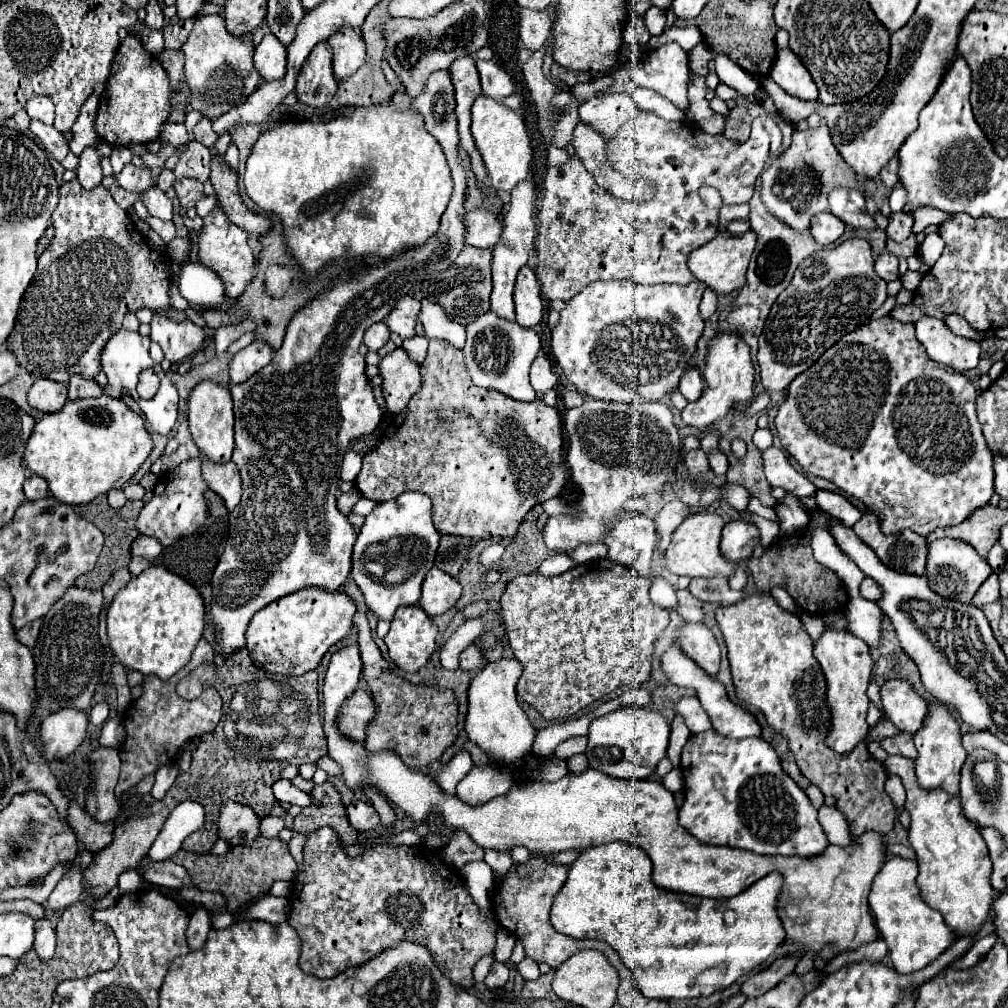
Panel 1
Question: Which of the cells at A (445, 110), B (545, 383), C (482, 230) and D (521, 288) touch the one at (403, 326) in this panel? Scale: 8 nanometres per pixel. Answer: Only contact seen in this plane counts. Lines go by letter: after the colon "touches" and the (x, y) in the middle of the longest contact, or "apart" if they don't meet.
A: touches (395, 306)
B: apart
C: apart
D: apart

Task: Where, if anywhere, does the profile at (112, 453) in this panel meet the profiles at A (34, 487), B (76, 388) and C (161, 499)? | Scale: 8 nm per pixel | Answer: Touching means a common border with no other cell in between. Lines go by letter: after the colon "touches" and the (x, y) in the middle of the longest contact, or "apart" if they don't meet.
A: touches (44, 480)
B: touches (86, 397)
C: apart

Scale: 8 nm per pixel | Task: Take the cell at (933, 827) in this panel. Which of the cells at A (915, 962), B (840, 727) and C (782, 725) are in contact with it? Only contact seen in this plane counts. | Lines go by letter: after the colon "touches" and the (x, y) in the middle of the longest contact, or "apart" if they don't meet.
A: touches (928, 904)
B: apart
C: touches (885, 768)

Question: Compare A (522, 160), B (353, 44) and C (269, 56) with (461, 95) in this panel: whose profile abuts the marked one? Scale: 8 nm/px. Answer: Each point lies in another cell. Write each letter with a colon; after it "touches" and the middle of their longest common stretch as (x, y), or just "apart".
A: touches (474, 140)
B: apart
C: apart

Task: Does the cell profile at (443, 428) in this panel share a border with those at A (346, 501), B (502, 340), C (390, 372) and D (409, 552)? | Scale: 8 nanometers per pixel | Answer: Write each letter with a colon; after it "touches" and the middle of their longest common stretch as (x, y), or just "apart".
A: touches (358, 491)
B: touches (491, 388)
C: touches (413, 394)
D: touches (418, 492)

